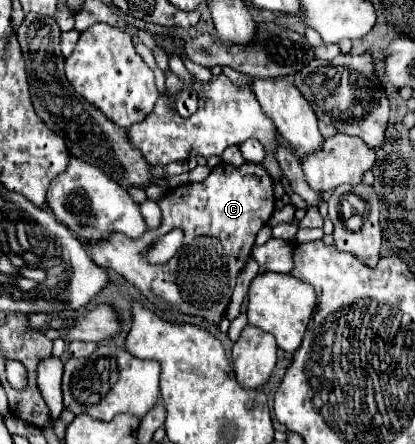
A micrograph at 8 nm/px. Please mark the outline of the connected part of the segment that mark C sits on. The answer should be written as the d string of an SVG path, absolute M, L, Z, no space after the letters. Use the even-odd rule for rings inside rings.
M223 162L199 184L189 182L179 188L169 188L159 200L159 208L161 224L157 228L147 228L147 234L141 236L143 244L135 244L135 240L125 234L111 232L107 238L95 242L87 240L89 256L95 264L111 268L135 284L155 306L159 306L157 300L165 300L183 314L205 312L205 320L217 326L231 300L237 274L251 256L255 236L273 214L273 180L261 164L245 162L243 166L233 166ZM171 228L181 228L185 232L181 252L177 252L169 264L145 264L143 250Z

